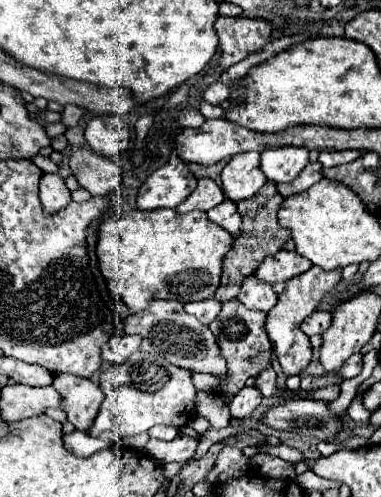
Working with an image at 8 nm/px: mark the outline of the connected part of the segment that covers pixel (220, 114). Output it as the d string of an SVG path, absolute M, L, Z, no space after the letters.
M204 100L200 101L200 112L206 119L225 118L224 109L221 106L213 106Z

